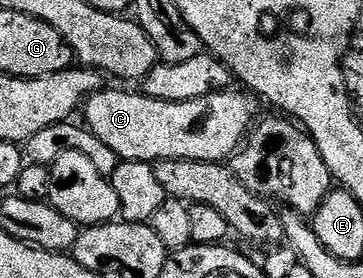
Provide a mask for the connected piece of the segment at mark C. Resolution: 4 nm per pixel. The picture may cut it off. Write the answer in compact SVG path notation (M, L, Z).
M100 90L87 97L86 127L124 160L214 160L234 157L256 123L256 101L246 91L214 92L189 102L161 102L142 94Z

